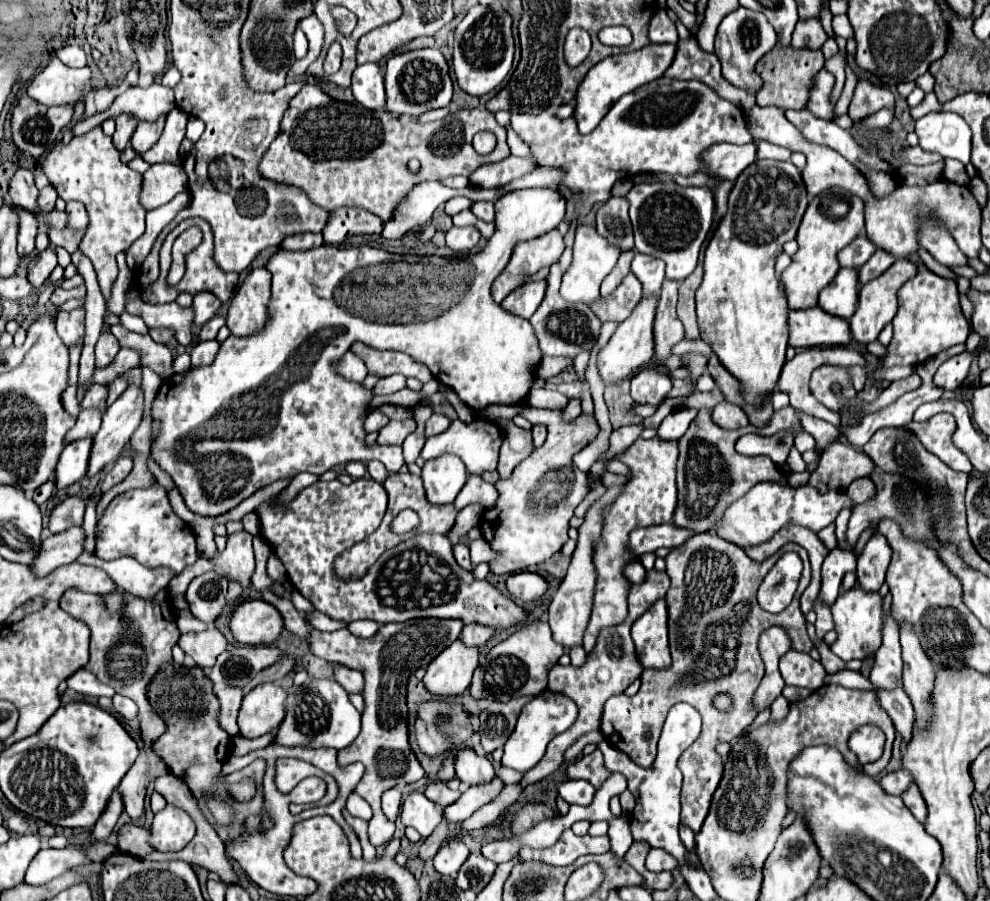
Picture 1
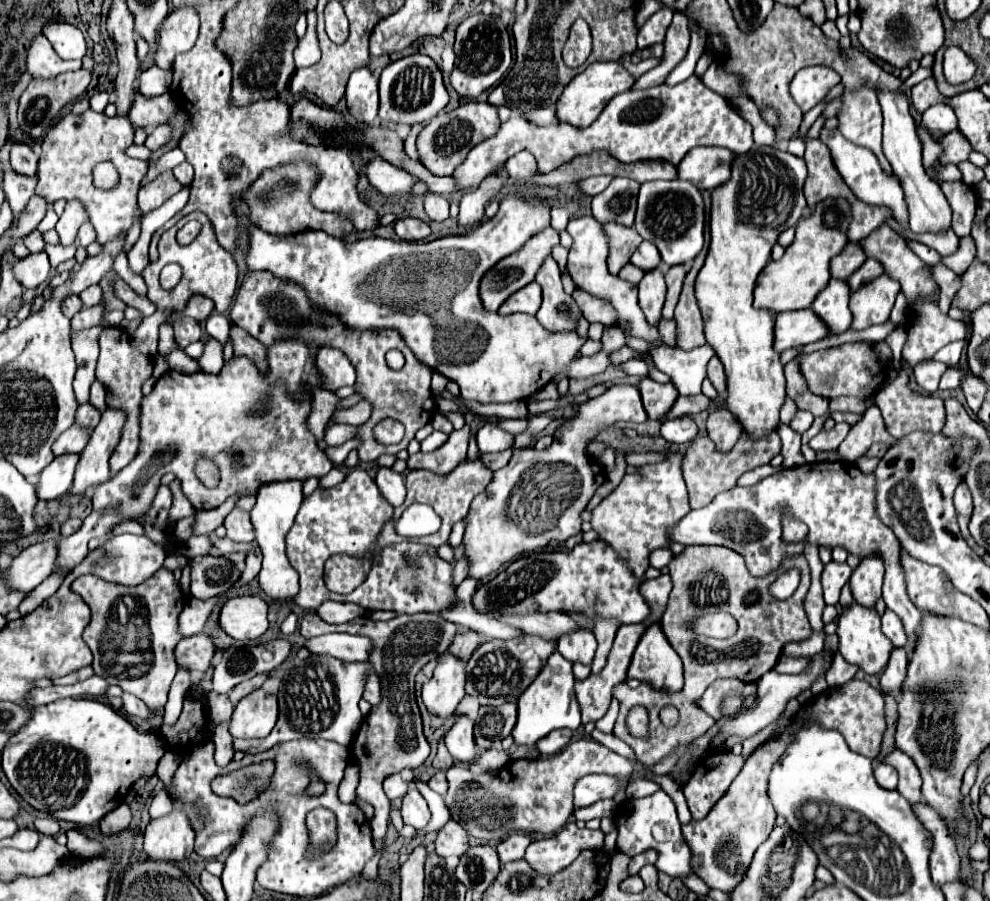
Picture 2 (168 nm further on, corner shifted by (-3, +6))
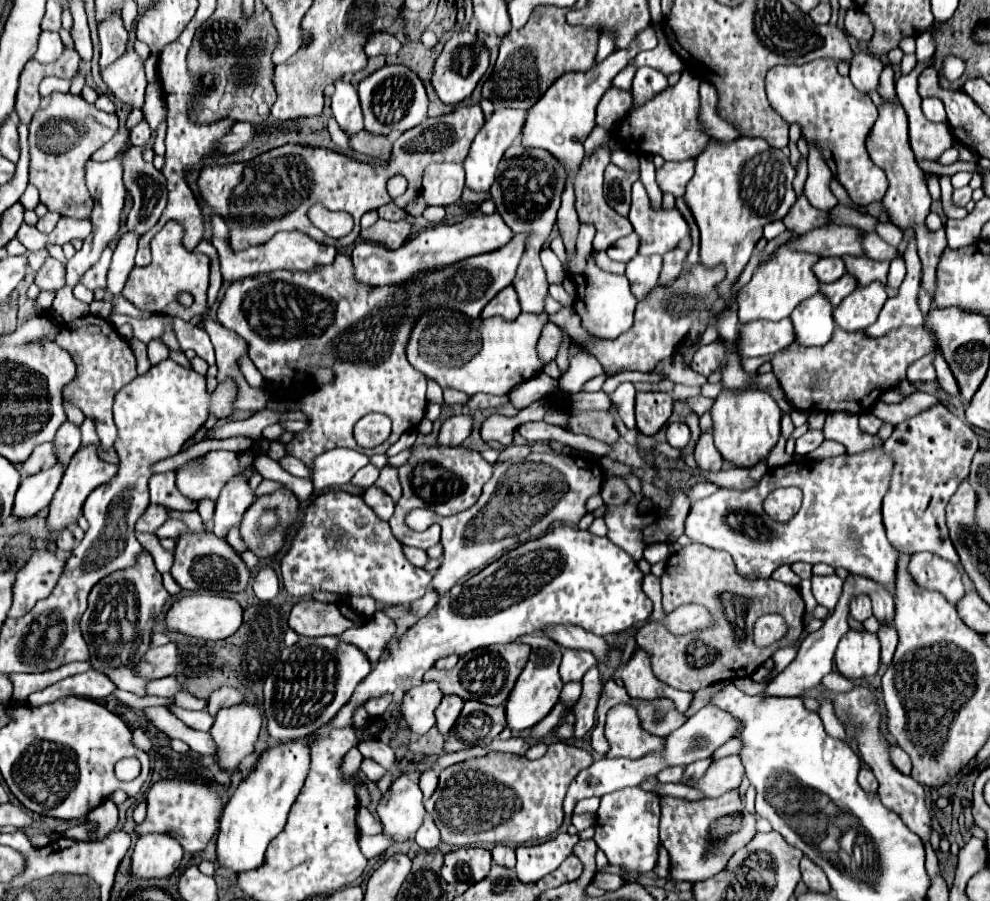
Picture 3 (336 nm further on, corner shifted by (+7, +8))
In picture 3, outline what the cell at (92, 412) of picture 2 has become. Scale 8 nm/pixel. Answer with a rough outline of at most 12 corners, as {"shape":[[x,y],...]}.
{"shape":[[66,421],[52,445],[66,467],[80,449],[80,427]]}

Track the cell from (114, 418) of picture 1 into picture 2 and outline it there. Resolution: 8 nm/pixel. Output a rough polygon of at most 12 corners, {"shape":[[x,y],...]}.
{"shape":[[108,407],[92,431],[70,489],[86,493],[110,479],[108,459],[126,413]]}

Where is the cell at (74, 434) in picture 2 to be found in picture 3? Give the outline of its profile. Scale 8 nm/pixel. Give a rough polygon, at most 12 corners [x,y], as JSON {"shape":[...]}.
{"shape":[[42,443],[24,461],[22,473],[34,475],[56,463],[52,443]]}

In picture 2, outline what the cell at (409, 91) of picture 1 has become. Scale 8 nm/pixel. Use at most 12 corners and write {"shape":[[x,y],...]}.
{"shape":[[408,55],[380,75],[380,117],[426,123],[448,105],[442,71]]}

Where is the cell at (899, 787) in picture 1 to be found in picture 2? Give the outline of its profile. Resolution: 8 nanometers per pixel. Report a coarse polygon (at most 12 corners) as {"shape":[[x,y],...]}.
{"shape":[[888,763],[874,769],[878,785],[896,789],[898,771]]}

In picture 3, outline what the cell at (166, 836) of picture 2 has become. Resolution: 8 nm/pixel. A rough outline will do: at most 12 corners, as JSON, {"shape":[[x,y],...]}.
{"shape":[[142,835],[134,879],[170,877],[182,847],[170,835]]}

